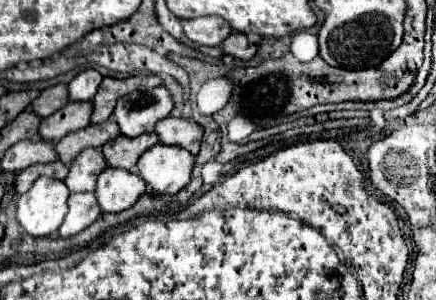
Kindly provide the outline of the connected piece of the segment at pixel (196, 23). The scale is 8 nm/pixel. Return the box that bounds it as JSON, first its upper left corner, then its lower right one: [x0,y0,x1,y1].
[183,17,231,47]

